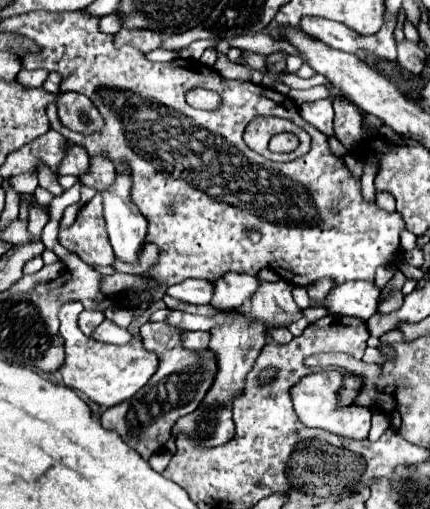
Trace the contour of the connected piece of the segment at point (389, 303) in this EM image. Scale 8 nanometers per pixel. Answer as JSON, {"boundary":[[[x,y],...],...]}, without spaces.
{"boundary":[[[392,290],[392,292],[378,304],[378,314],[390,314],[390,312],[396,312],[396,310],[402,306],[402,300],[404,300],[402,290]]]}

